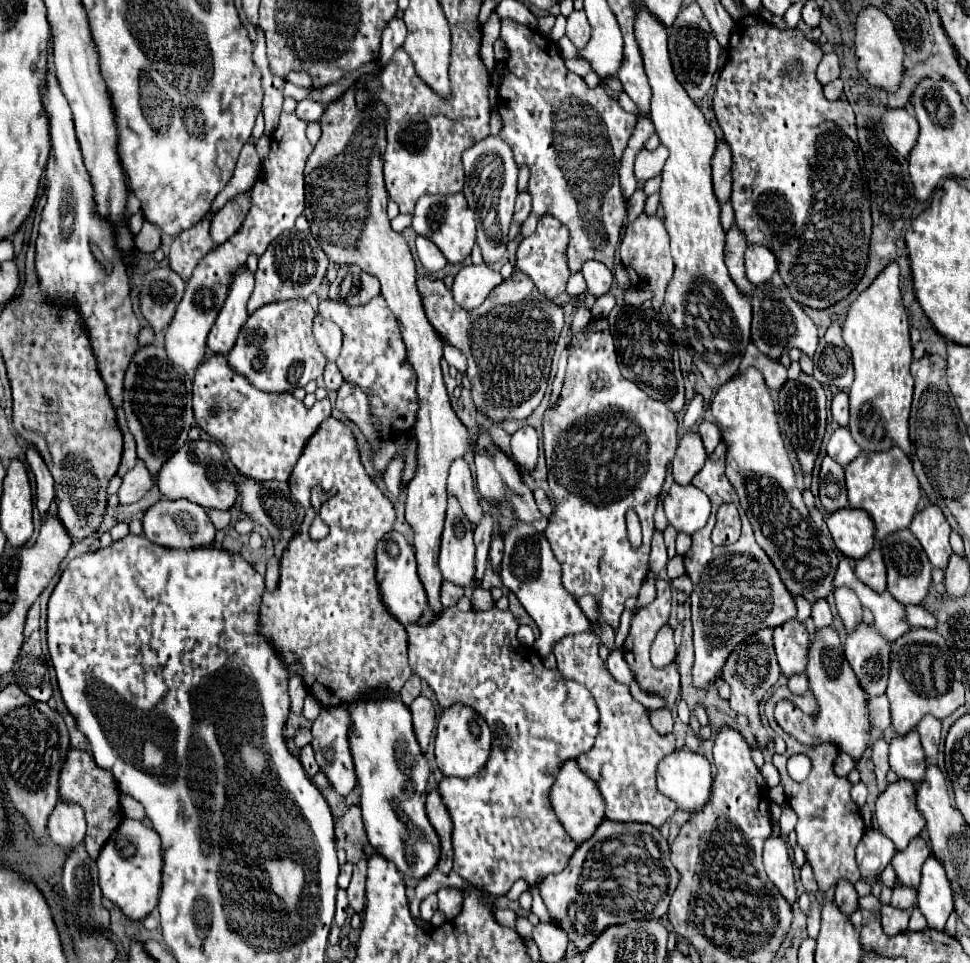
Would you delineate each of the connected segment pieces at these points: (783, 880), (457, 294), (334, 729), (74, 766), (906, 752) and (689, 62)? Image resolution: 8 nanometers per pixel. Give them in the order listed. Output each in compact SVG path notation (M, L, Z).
M771 836L765 842L763 850L763 866L769 876L769 880L777 886L777 890L783 894L783 898L789 904L795 904L795 882L793 882L793 868L787 854L787 844L781 836Z
M469 264L459 270L453 282L453 298L455 302L465 308L473 310L481 306L481 302L487 298L487 294L504 281L499 272L493 272L485 264Z
M323 706L319 718L311 726L311 734L313 734L311 746L315 750L315 760L321 768L321 772L327 776L329 784L341 796L347 796L357 784L351 754L347 750L347 726L349 726L349 718L347 718L347 710L343 706Z
M71 748L71 754L67 754L67 766L63 766L63 774L59 778L59 798L69 804L79 804L85 810L85 820L87 820L85 848L91 858L97 858L103 842L123 820L123 812L117 798L117 786L115 780L111 778L111 772L101 770L95 764L91 752Z
M911 730L905 736L895 736L889 742L889 766L899 778L911 780L915 784L923 780L927 760L917 730Z
M693 2L685 10L681 10L675 24L667 32L669 32L669 54L671 54L675 76L679 78L679 82L683 84L683 88L693 100L701 100L709 92L713 74L717 72L717 58L721 46L713 38L709 24L703 18L703 12L699 10L699 4Z

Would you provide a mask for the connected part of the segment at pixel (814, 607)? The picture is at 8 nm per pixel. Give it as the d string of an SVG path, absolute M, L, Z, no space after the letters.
M819 598L819 600L815 600L815 602L811 604L811 618L813 618L813 622L815 622L815 626L817 626L817 628L831 626L833 616L831 616L831 610L829 610L827 600Z

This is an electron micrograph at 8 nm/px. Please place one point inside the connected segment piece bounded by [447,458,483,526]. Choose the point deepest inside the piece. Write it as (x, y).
(459, 484)

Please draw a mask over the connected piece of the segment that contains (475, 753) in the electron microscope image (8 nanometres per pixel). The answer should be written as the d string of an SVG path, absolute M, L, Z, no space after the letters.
M455 704L443 710L441 718L437 720L437 734L435 734L435 756L443 776L471 778L485 768L489 754L491 754L491 732L485 720L479 714L475 714L475 710L463 704Z

